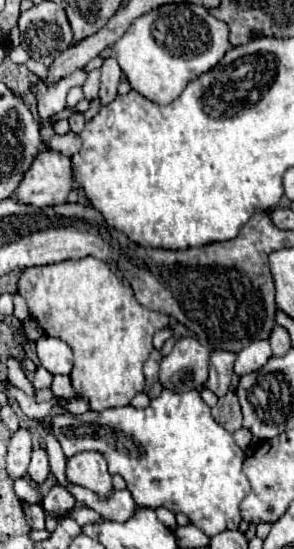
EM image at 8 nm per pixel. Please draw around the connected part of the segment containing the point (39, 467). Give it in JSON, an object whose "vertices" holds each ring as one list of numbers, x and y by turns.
{"vertices":[[40,447,40,449,34,449,34,451,32,451,32,461,30,461,30,467,28,467,28,477,30,477,36,485,40,485,40,483,46,481,48,473,50,473,50,463,48,463,46,451,44,451,42,447]]}

